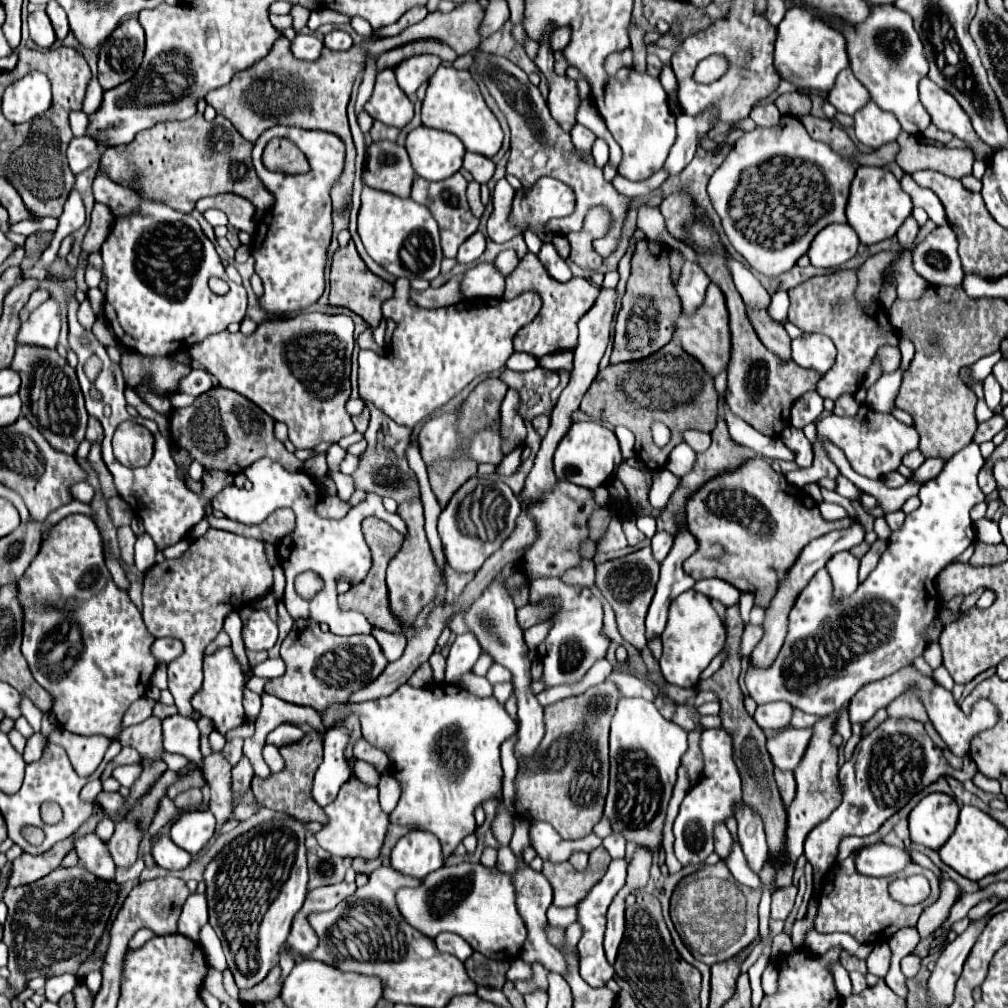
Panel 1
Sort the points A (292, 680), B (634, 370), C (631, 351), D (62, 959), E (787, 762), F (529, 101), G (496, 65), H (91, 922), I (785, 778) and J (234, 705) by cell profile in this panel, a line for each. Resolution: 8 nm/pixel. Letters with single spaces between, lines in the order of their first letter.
A
B
C
D H
E
F G
I
J

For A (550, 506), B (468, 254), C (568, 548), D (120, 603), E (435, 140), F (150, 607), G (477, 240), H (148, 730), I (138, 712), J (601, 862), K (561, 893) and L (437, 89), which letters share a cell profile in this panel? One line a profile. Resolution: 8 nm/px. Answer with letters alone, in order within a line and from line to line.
A C
B G
D
E
F
H
I
J K
L

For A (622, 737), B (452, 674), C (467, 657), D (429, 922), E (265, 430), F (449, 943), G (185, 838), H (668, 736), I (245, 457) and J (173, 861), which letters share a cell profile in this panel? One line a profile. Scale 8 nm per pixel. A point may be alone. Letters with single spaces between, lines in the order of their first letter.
A H
B C
D
E I
F
G
J

